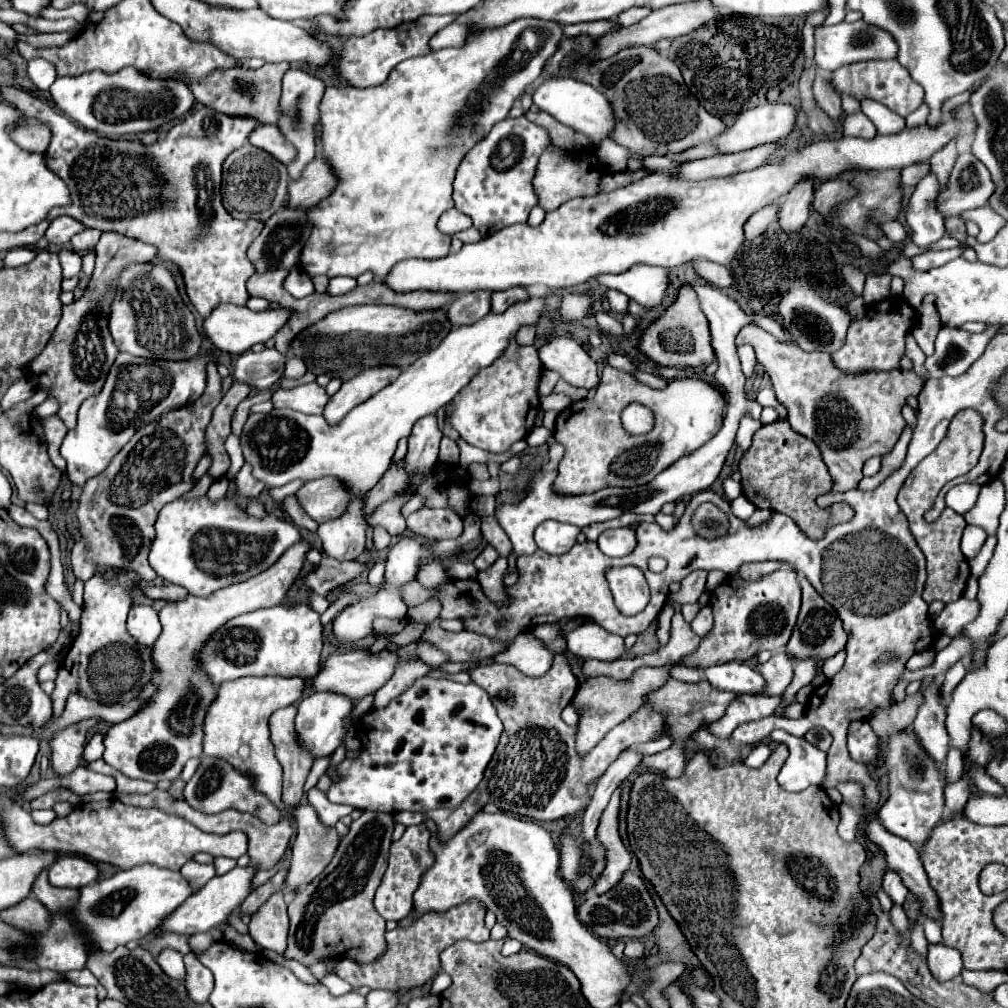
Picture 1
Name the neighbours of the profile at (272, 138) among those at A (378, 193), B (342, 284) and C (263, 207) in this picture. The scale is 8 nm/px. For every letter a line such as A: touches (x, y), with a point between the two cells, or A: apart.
A: apart
B: apart
C: touches (267, 152)

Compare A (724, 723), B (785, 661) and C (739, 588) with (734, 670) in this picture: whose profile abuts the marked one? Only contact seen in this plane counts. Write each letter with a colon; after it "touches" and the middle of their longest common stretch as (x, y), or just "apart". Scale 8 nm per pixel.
A: touches (751, 695)
B: touches (764, 680)
C: touches (722, 663)

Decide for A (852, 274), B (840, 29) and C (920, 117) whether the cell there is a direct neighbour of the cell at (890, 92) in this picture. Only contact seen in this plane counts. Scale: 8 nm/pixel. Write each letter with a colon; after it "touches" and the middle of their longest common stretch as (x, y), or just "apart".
A: apart
B: touches (858, 61)
C: touches (914, 110)

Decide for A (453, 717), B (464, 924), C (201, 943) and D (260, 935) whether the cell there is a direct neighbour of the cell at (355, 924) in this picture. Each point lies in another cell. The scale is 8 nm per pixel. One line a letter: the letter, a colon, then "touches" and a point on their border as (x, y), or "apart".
A: touches (378, 812)
B: touches (373, 958)
C: apart
D: touches (288, 927)

